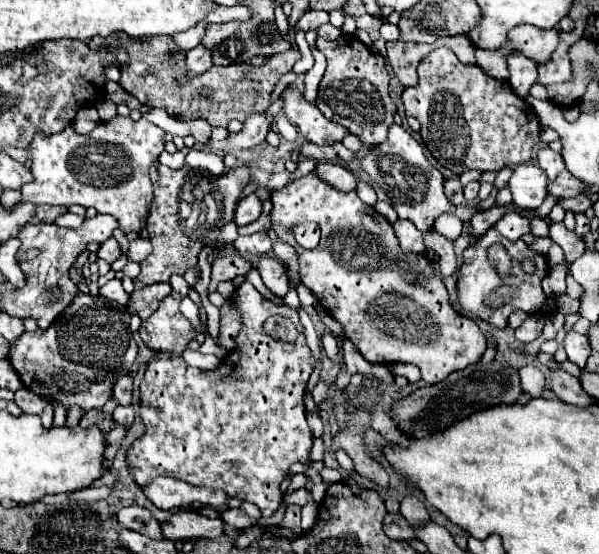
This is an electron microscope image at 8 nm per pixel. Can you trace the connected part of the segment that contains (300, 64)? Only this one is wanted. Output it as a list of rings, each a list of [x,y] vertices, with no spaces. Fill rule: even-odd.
[[[297,31],[295,39],[297,39],[297,47],[299,47],[299,51],[301,51],[301,59],[297,61],[297,65],[295,65],[291,71],[293,71],[293,73],[307,73],[307,71],[313,67],[313,55],[311,55],[309,43],[307,43],[303,31]]]

